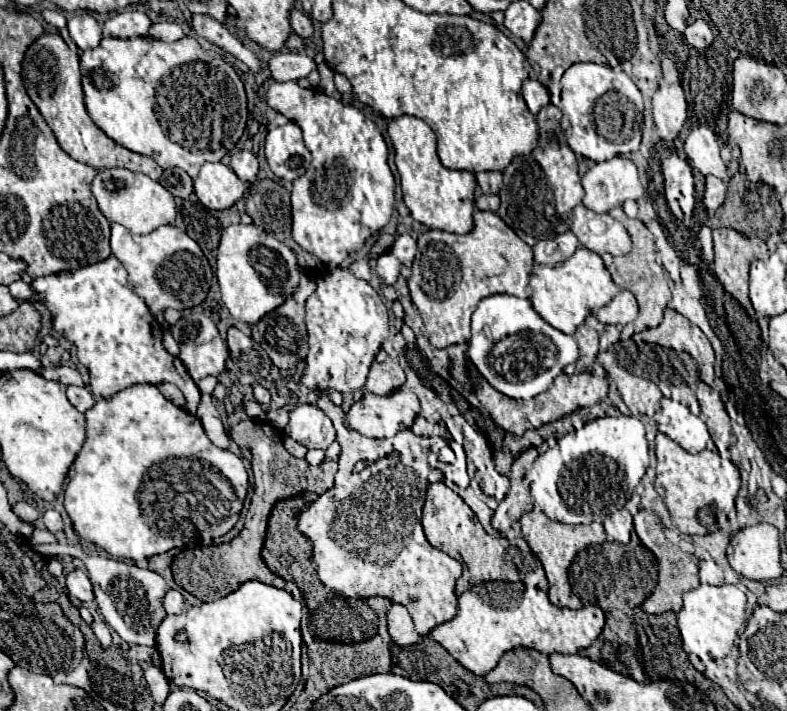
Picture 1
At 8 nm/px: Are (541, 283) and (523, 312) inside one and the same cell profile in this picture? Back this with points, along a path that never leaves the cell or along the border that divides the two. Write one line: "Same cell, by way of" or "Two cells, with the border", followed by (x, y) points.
Two cells, with the border (530, 299), (533, 309), (551, 327), (555, 327), (555, 329), (559, 329), (559, 331), (567, 335), (574, 336)

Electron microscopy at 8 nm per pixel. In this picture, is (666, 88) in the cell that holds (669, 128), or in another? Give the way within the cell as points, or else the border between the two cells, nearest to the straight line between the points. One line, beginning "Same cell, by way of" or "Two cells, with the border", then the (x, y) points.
Same cell, by way of (666, 108)

